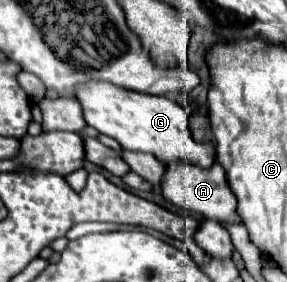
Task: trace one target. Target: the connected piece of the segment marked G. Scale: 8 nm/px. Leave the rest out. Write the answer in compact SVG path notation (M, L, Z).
M90 81L76 87L76 99L82 105L84 121L102 135L116 139L124 149L152 153L162 163L170 163L174 159L198 163L202 167L210 167L210 163L214 163L212 143L202 145L194 141L186 123L186 109L168 97L134 93L106 81Z

